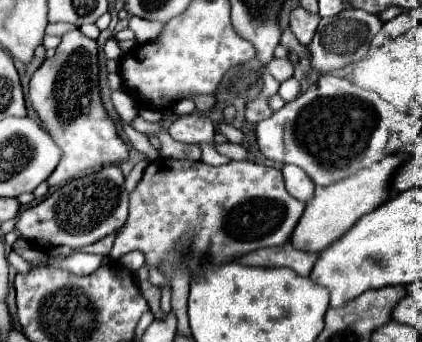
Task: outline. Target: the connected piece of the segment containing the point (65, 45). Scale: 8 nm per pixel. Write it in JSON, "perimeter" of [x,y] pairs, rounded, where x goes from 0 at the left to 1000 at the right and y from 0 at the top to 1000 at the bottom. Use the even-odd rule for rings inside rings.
{"perimeter":[[[166,91],[133,137],[133,161],[100,184],[71,231],[71,295],[85,319],[100,371],[147,436],[147,477],[109,523],[118,547],[142,547],[171,529],[185,506],[218,488],[280,482],[303,465],[303,430],[275,383],[270,354],[251,330],[232,249],[232,132],[190,96]]]}

